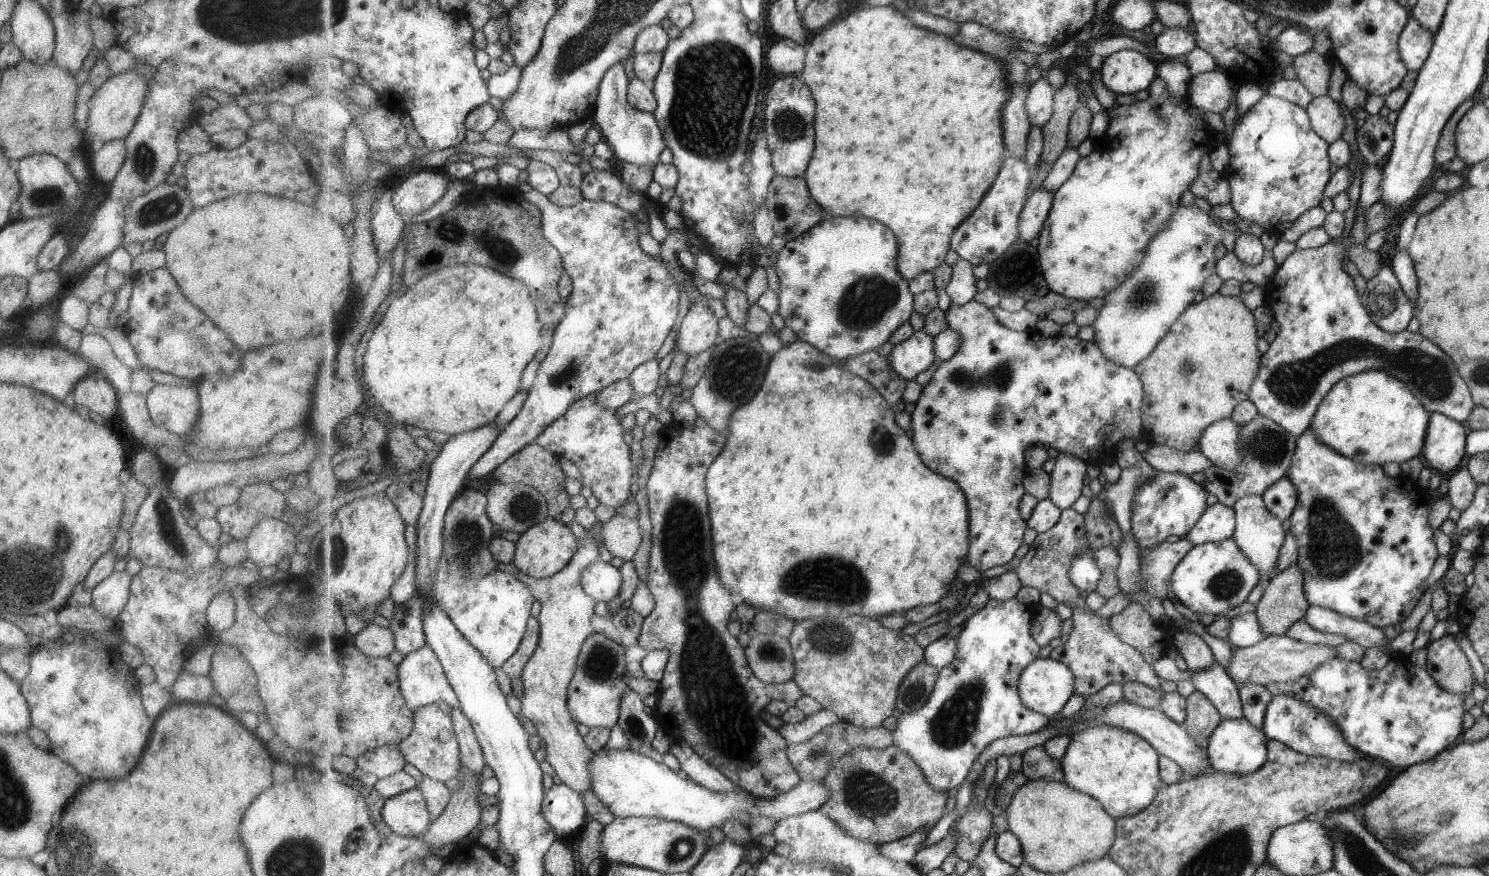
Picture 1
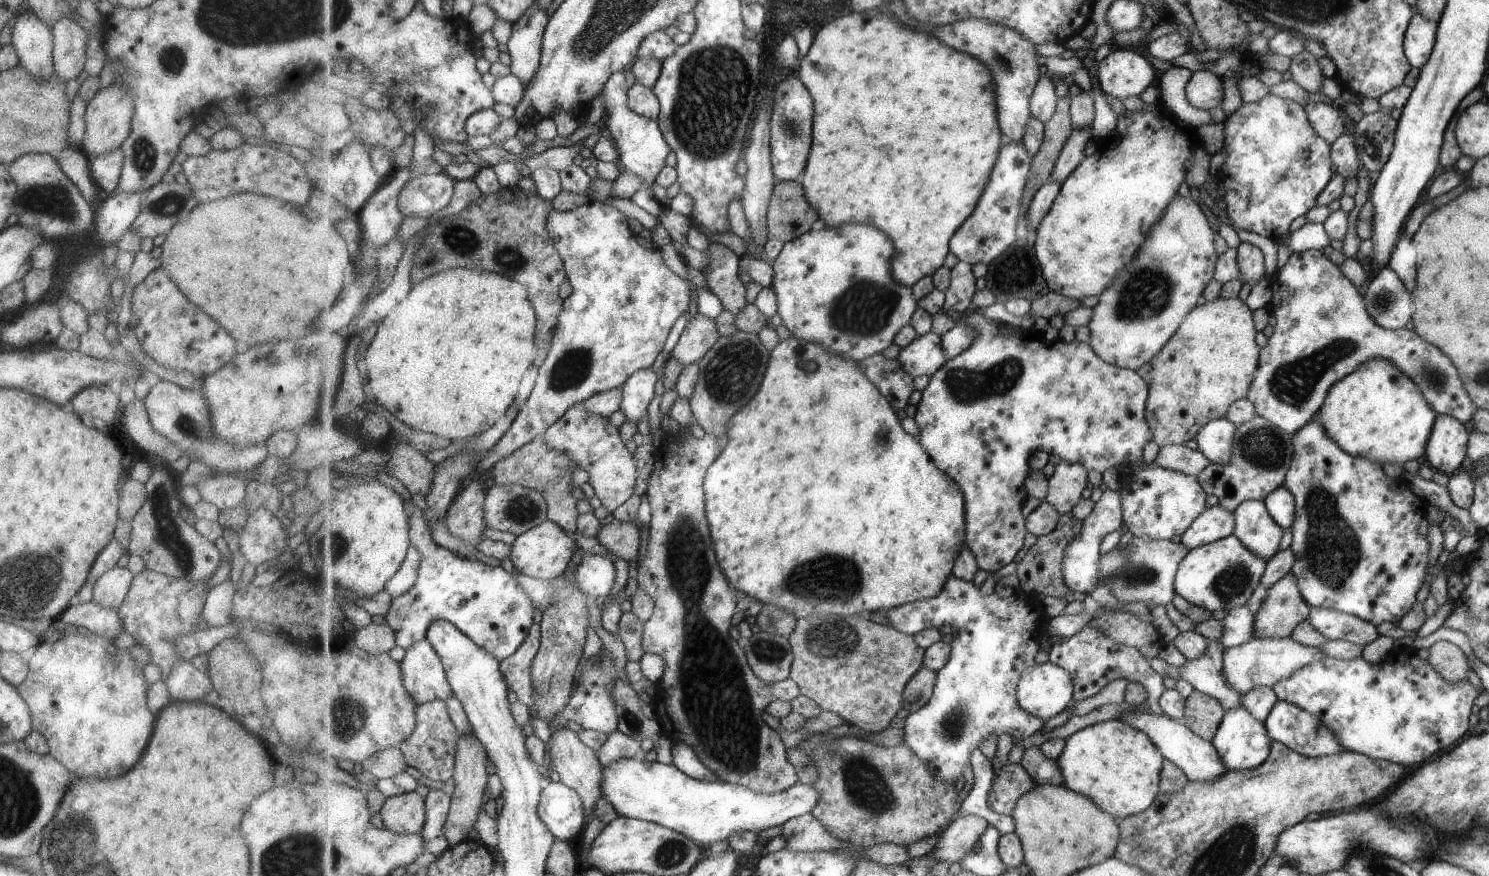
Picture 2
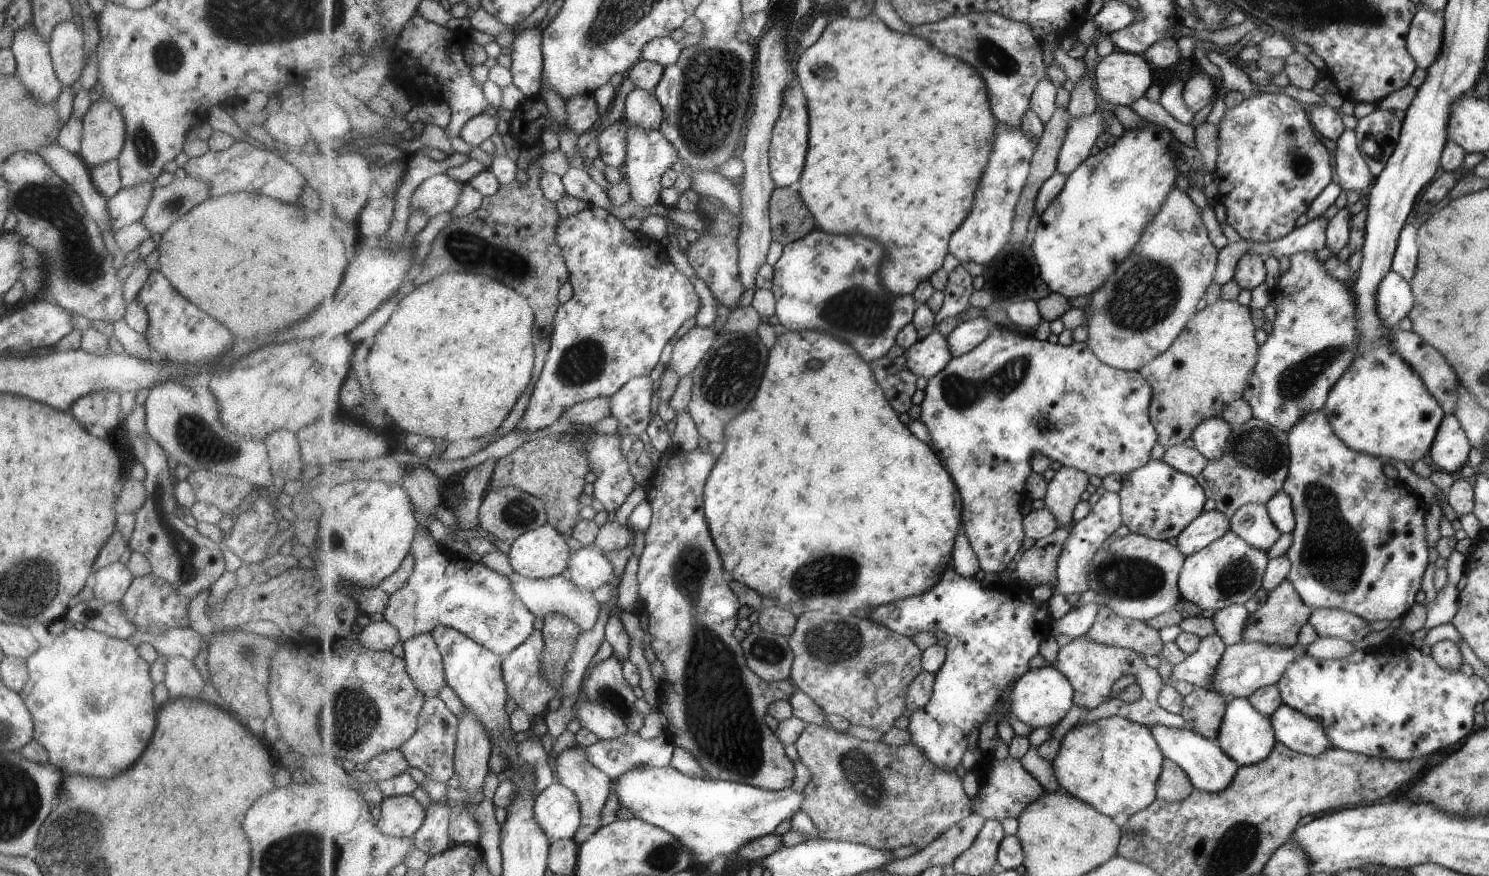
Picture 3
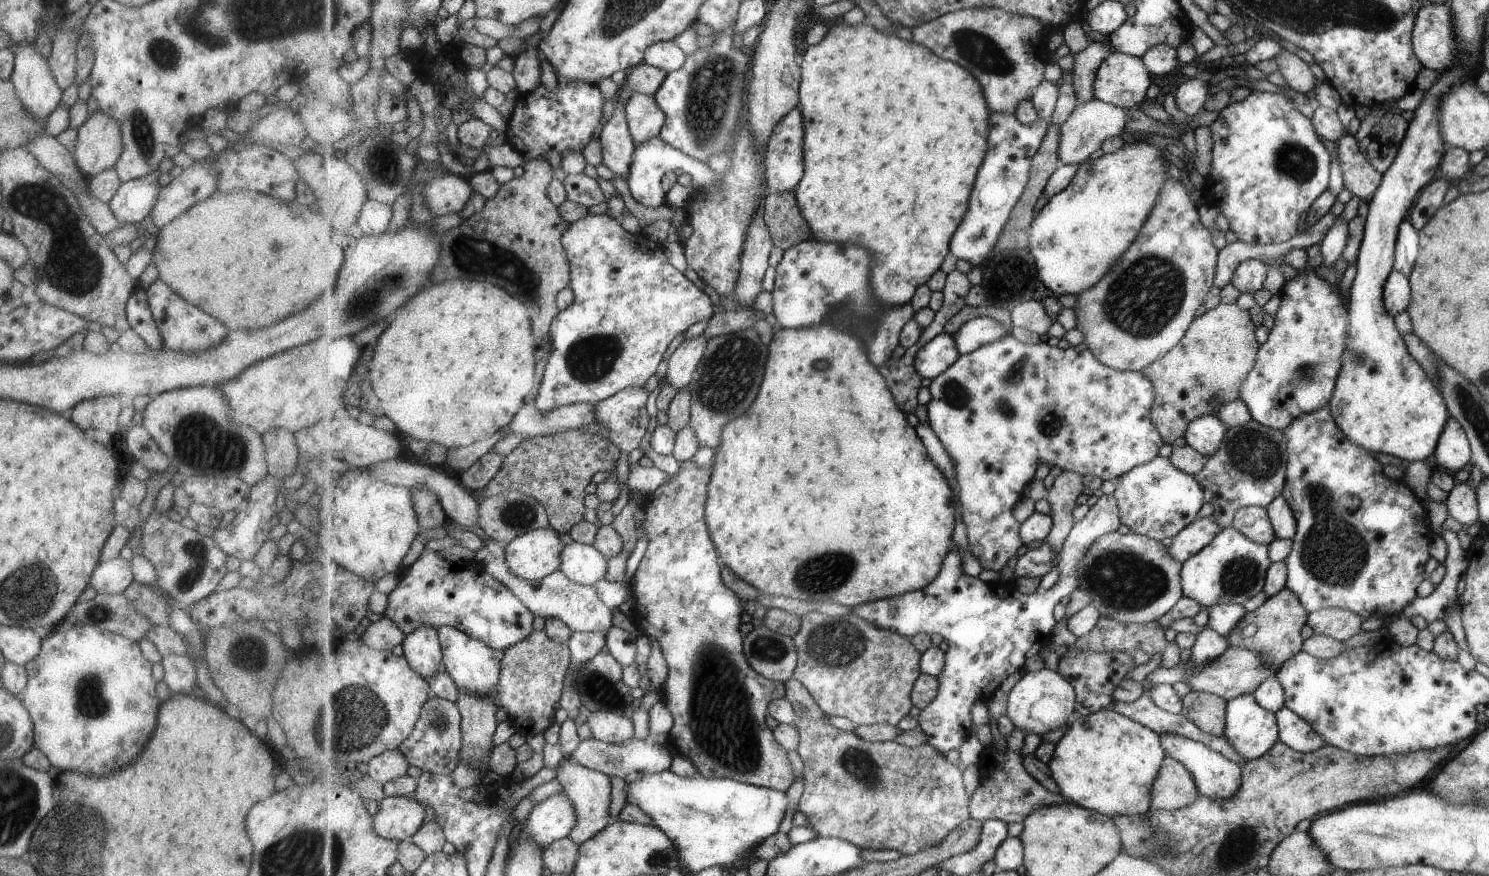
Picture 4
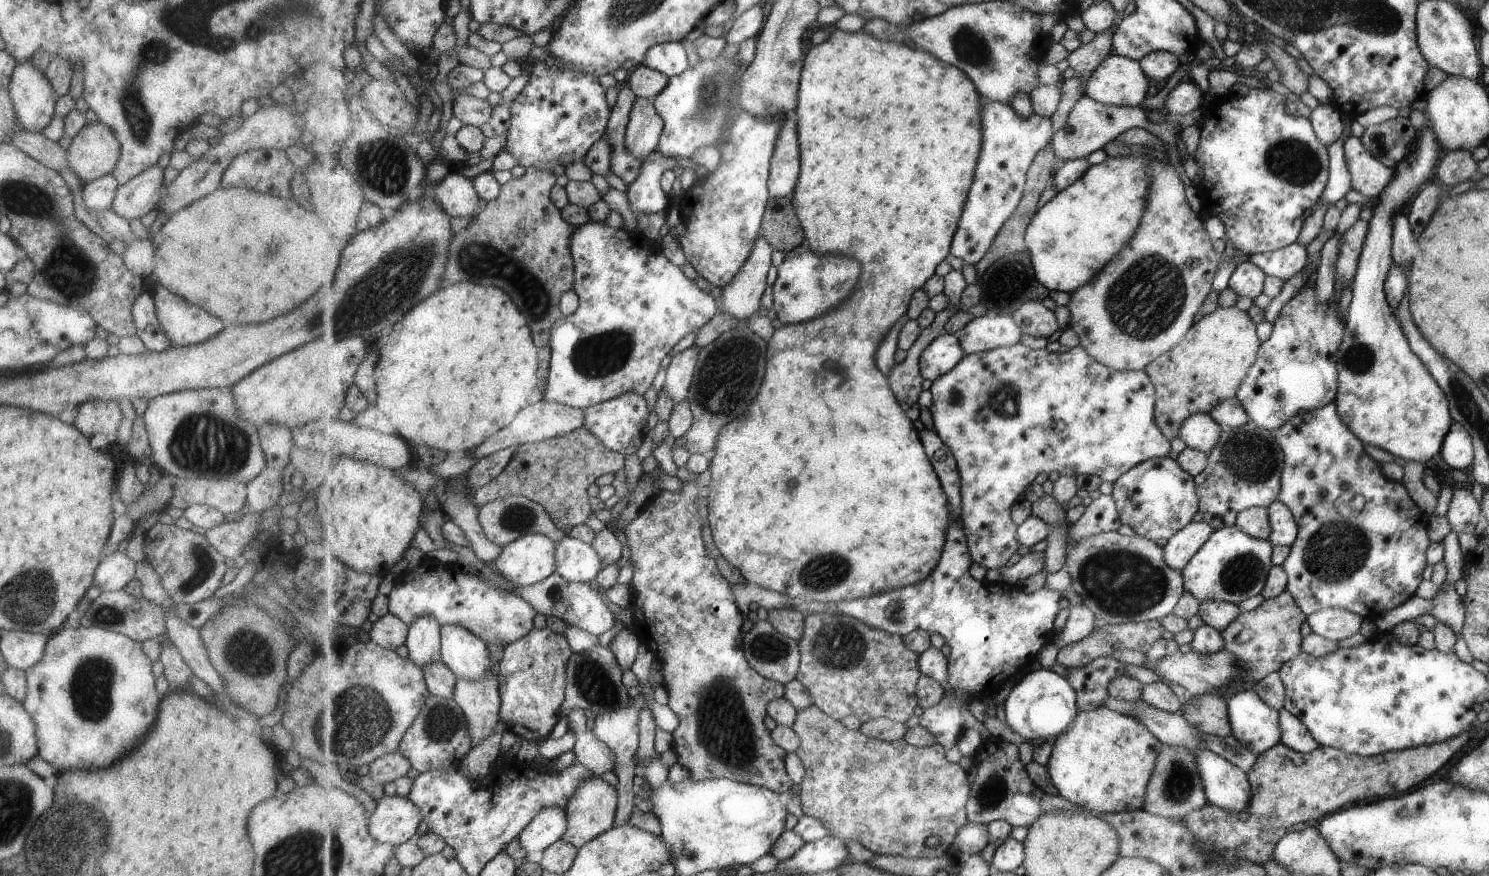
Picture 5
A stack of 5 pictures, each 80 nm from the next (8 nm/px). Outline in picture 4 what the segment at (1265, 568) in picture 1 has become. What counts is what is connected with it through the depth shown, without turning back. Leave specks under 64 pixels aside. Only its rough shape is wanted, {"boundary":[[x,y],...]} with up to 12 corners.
{"boundary":[[1265,507],[1239,509],[1230,526],[1260,545],[1276,538]]}

